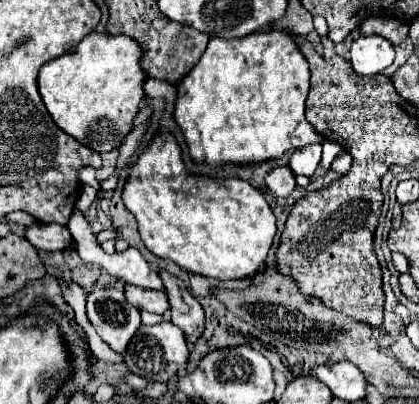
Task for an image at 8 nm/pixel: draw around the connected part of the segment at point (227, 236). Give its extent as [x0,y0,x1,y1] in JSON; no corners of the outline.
[122,132,276,280]

